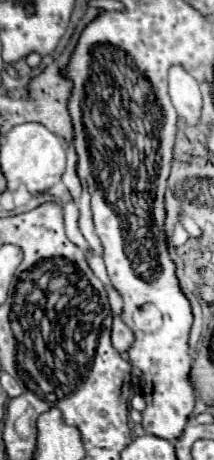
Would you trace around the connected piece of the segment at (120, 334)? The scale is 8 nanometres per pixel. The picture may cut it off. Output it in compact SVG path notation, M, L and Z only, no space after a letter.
M116 315L114 325L112 325L112 345L118 353L128 353L128 349L134 343L134 333L132 329Z

